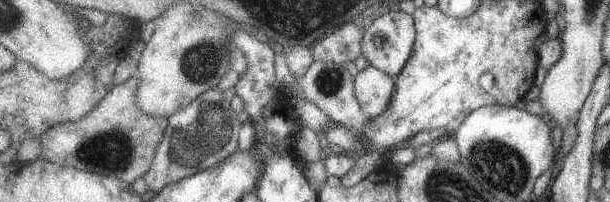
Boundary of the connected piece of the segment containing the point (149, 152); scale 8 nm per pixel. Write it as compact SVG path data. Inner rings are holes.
M136 75L114 87L98 108L91 110L89 116L77 122L57 124L47 130L40 138L41 157L61 166L117 176L129 184L145 178L157 158L170 118L151 116L139 106L137 94L140 84L141 79Z

